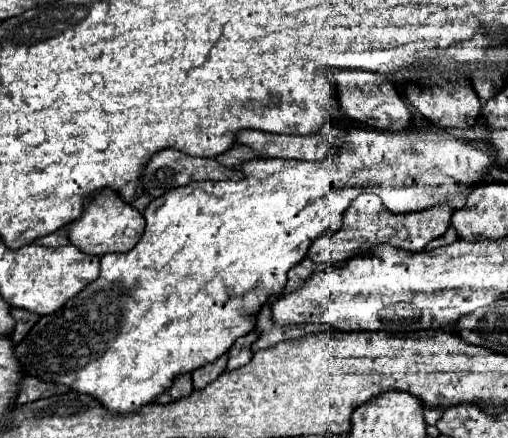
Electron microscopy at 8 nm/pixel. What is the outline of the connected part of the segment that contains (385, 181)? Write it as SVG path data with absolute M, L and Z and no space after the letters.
M430 127L430 129L410 129L404 133L386 133L386 131L366 131L366 133L358 133L358 131L350 131L352 141L350 141L350 149L344 149L342 155L338 155L336 159L326 159L326 161L284 161L284 159L254 159L254 161L246 161L240 169L244 171L244 179L242 181L204 181L204 183L190 183L186 187L178 187L172 189L168 193L164 193L162 197L154 199L146 211L144 211L144 219L146 219L146 229L144 235L140 237L138 245L128 251L128 253L110 253L110 255L102 255L100 259L100 277L96 281L92 281L88 287L84 287L74 299L70 299L62 309L58 309L52 315L44 315L40 317L40 321L30 329L30 333L16 345L16 359L20 361L22 373L30 375L30 377L38 377L42 381L54 383L54 385L64 385L70 387L72 391L90 395L94 399L100 401L102 407L106 407L112 413L132 413L138 411L140 407L152 403L158 395L162 395L166 389L172 387L174 379L178 375L184 373L192 373L208 363L214 363L220 355L224 355L232 343L250 333L254 329L254 321L252 321L252 313L256 315L260 311L260 307L268 301L268 297L272 295L280 295L286 287L286 273L306 257L306 251L310 247L310 243L318 237L318 235L332 235L340 229L342 225L342 215L346 211L346 207L362 193L374 193L382 199L384 207L390 213L408 213L408 211L416 211L416 209L424 209L428 207L434 197L450 197L450 185L456 183L480 183L482 177L486 175L486 169L492 165L490 161L486 161L486 157L482 157L482 153L478 149L474 149L472 145L466 145L466 137L470 137L470 129L438 129L438 127Z

